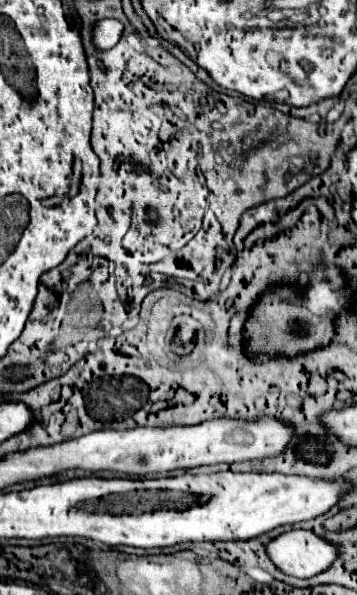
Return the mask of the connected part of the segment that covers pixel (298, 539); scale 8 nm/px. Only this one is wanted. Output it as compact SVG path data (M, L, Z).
M291 529L265 545L271 563L285 575L309 579L327 571L339 557L337 545L307 529Z

